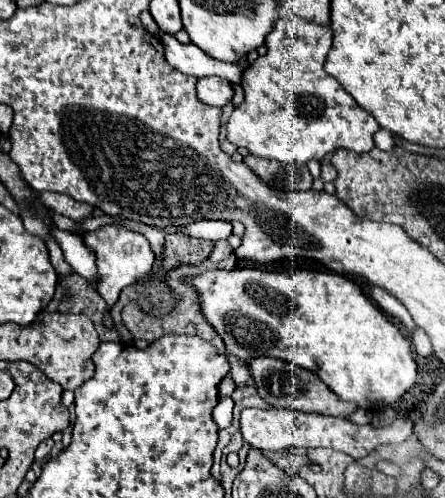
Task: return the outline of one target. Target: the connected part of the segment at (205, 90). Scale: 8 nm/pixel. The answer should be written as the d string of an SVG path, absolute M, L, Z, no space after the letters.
M201 77L197 79L197 97L213 107L223 107L233 97L233 87L221 77Z

